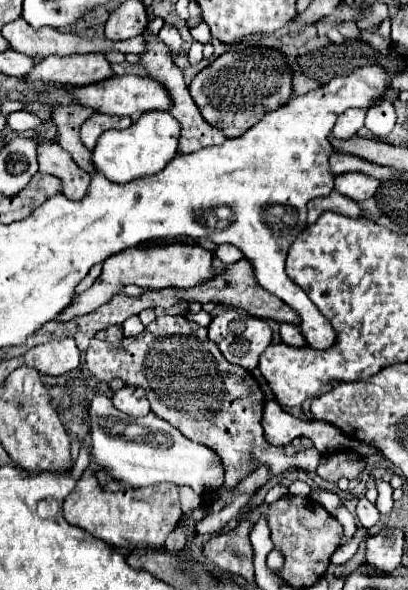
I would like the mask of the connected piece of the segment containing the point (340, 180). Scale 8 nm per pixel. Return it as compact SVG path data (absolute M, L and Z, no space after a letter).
M347 172L335 176L335 190L355 202L363 202L375 196L379 184L381 182L377 178L371 178L369 174L363 172Z

